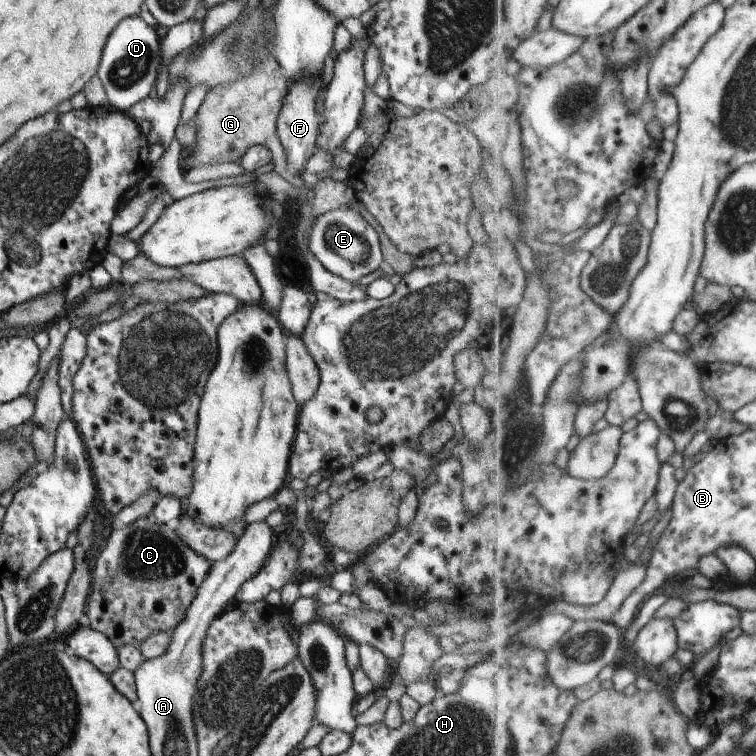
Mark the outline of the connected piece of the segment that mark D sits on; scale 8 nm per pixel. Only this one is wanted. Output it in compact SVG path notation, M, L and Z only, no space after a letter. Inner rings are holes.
M139 16L121 20L107 36L101 50L97 78L105 90L109 107L125 113L129 106L149 94L161 64L160 44L154 27L147 25Z

